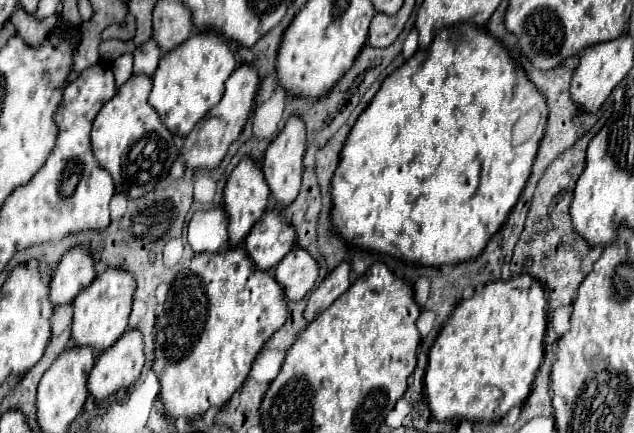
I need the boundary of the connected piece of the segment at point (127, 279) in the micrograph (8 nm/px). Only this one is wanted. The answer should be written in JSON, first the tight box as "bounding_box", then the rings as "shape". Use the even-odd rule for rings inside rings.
{"bounding_box":[72,270,134,352],"shape":[[[106,270],[104,274],[96,276],[94,282],[84,288],[72,302],[74,306],[74,322],[72,322],[72,338],[76,346],[92,346],[96,352],[110,348],[126,330],[128,314],[132,308],[134,296],[134,282],[132,274],[126,270]]]}

